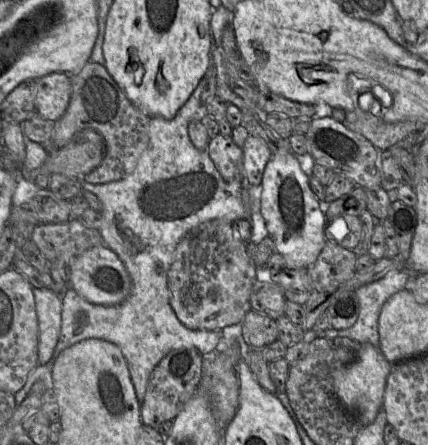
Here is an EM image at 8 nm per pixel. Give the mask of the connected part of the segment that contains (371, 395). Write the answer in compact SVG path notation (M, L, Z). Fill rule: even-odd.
M360 343L355 360L335 374L335 390L340 402L362 426L372 424L383 408L386 381L391 366L392 364L384 357L379 346Z

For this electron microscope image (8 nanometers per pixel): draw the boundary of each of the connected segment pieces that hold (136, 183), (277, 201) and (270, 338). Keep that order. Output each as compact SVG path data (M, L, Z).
M202 78L201 81L199 82L198 86L195 88L195 90L193 91L193 93L191 94L191 96L189 97L189 99L185 102L185 104L178 110L177 114L175 115L174 118L168 120L168 119L165 119L163 117L160 117L160 116L154 116L152 117L151 119L151 122L150 122L150 126L149 126L149 143L148 143L148 146L147 148L145 149L145 151L142 153L142 155L140 156L139 160L138 160L138 163L137 163L137 166L136 168L134 169L134 171L129 174L128 176L126 176L125 178L123 179L120 179L120 180L117 180L117 181L111 181L111 182L107 182L107 183L104 183L104 184L90 184L90 183L86 183L86 182L83 182L82 181L82 188L83 188L83 191L89 191L93 194L95 194L98 199L101 201L102 203L102 210L101 210L101 215L102 215L102 223L99 227L99 229L97 229L99 231L99 233L101 234L102 236L102 239L103 239L103 242L104 244L109 247L112 251L114 251L117 256L119 257L119 259L124 263L130 277L131 277L131 280L132 280L132 288L131 288L131 291L130 291L130 294L129 296L126 298L125 301L123 301L122 303L118 304L118 305L112 305L112 306L106 306L106 305L96 305L96 304L92 304L86 300L84 300L82 297L80 297L72 288L69 288L66 293L64 294L64 297L62 298L62 315L61 315L61 331L60 331L60 336L59 336L59 339L58 339L58 342L54 348L54 352L53 352L53 355L51 357L51 359L49 360L48 363L46 363L45 365L41 365L41 364L38 364L34 370L29 374L25 384L23 385L23 387L19 390L19 392L14 395L14 398L16 399L15 402L17 405L20 405L25 399L26 397L28 396L29 392L30 392L30 389L31 389L31 385L34 385L34 383L38 380L43 380L43 376L44 374L48 373L48 372L52 372L52 366L55 362L55 360L57 359L57 357L60 355L60 353L65 350L66 348L76 344L76 343L79 343L83 340L87 340L87 339L102 339L102 340L106 340L108 342L111 342L113 344L115 344L116 346L119 347L120 351L122 352L122 355L124 357L124 359L126 360L126 364L127 364L127 368L128 368L128 371L129 371L129 374L130 374L130 379L131 379L131 382L133 384L133 387L134 387L134 390L135 390L135 394L136 394L136 397L140 403L140 408L141 408L141 404L142 404L142 401L143 401L143 397L146 393L146 388L147 388L147 384L148 384L148 381L149 381L149 378L151 376L151 373L152 371L154 370L154 368L156 367L156 365L161 361L161 359L166 356L168 353L176 350L176 349L180 349L180 348L192 348L192 349L196 349L197 351L200 352L200 354L204 357L206 354L208 353L211 353L213 351L216 350L216 347L218 345L218 343L220 342L221 340L221 337L222 337L222 334L221 334L221 330L213 330L213 331L209 331L209 330L192 330L192 329L189 329L189 328L186 328L178 319L176 313L174 312L171 304L170 304L170 294L169 294L169 289L168 289L168 271L171 267L171 264L172 264L172 261L173 261L173 257L174 257L174 253L175 253L175 250L176 250L176 247L178 245L178 243L181 241L181 239L194 227L198 226L199 224L203 223L203 222L206 222L206 221L209 221L209 220L213 220L213 219L222 219L222 220L225 220L227 222L230 222L232 223L233 221L235 220L238 220L238 219L243 219L243 218L246 218L246 210L245 210L245 206L243 204L243 201L242 201L242 194L241 194L241 183L240 182L230 182L228 180L225 180L221 174L219 173L219 171L217 170L217 168L215 167L213 161L211 160L211 158L209 157L209 154L207 152L207 150L200 150L198 148L196 148L190 138L189 138L189 135L188 135L188 125L190 123L190 121L194 120L194 119L199 119L201 121L201 116L202 114L204 113L204 106L201 104L201 94L202 94L202 91L203 89L205 88L205 85L206 85L206 78Z
M291 152L274 154L267 163L259 189L260 210L268 235L273 239L275 252L285 257L291 267L307 268L320 254L326 238L324 206L313 194L309 185L310 166L306 167Z
M253 310L245 315L241 327L245 344L256 350L272 344L278 338L276 321Z

